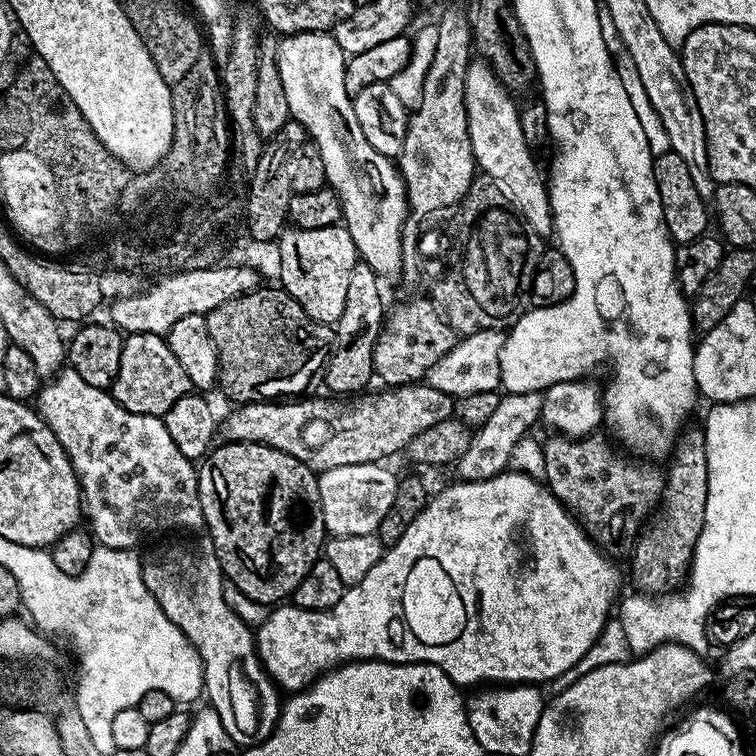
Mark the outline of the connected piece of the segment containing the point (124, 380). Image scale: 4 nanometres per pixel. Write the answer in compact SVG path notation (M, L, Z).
M133 332L124 336L122 363L118 366L118 378L114 378L110 391L126 410L162 418L180 398L189 395L190 385L186 370L182 370L178 358L174 358L174 350L170 350L164 336Z

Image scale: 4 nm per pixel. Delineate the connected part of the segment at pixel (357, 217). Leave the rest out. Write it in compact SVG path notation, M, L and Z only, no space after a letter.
M299 32L293 36L284 36L283 39L279 41L276 49L276 61L278 62L278 74L282 78L282 90L286 90L286 102L290 102L290 117L293 120L297 120L297 122L304 127L309 134L311 143L318 146L318 150L322 154L322 162L326 162L327 187L333 188L342 202L342 210L344 211L342 224L343 227L347 228L350 238L354 238L357 257L359 257L363 263L372 267L376 275L381 278L396 275L399 277L404 267L402 230L404 229L404 221L408 219L408 192L404 188L404 180L400 177L399 167L397 167L389 157L378 154L378 150L374 150L374 146L370 146L370 142L366 142L366 134L362 134L362 126L358 126L358 114L354 114L352 96L346 90L346 78L344 77L346 54L338 46L335 35L329 34L328 32Z

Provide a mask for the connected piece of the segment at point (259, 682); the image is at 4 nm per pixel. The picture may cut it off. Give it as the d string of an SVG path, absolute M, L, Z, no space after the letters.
M207 534L201 535L201 540L197 544L192 544L189 548L172 548L169 552L162 553L157 560L145 559L142 567L146 590L150 590L158 606L162 606L166 618L170 618L170 622L174 622L174 626L178 626L178 630L186 634L194 650L198 650L204 671L204 692L206 700L208 696L207 703L218 714L218 718L222 718L222 726L226 726L226 734L230 734L233 745L241 749L252 748L270 738L276 723L280 721L282 696L264 669L260 655L256 653L253 629L242 618L238 618L238 614L234 614L234 610L226 602L224 597L226 577L220 568L212 539Z

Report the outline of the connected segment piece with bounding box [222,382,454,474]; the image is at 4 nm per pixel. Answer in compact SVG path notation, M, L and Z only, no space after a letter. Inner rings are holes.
M417 382L414 384L402 384L393 387L388 392L380 392L377 396L370 396L366 400L360 400L354 404L335 404L332 400L292 400L289 404L256 404L257 402L244 402L236 408L228 416L228 421L223 422L222 428L228 431L227 439L232 442L243 442L246 444L265 444L266 446L274 446L278 450L282 450L286 454L290 454L294 458L298 458L298 462L302 462L313 472L319 474L337 468L338 466L350 466L351 464L374 464L377 462L387 461L387 456L403 453L405 446L410 442L410 438L414 438L418 434L422 434L422 430L430 430L430 426L438 426L438 422L446 422L453 419L454 416L454 400L453 397L446 395L442 390L434 390L426 382Z

